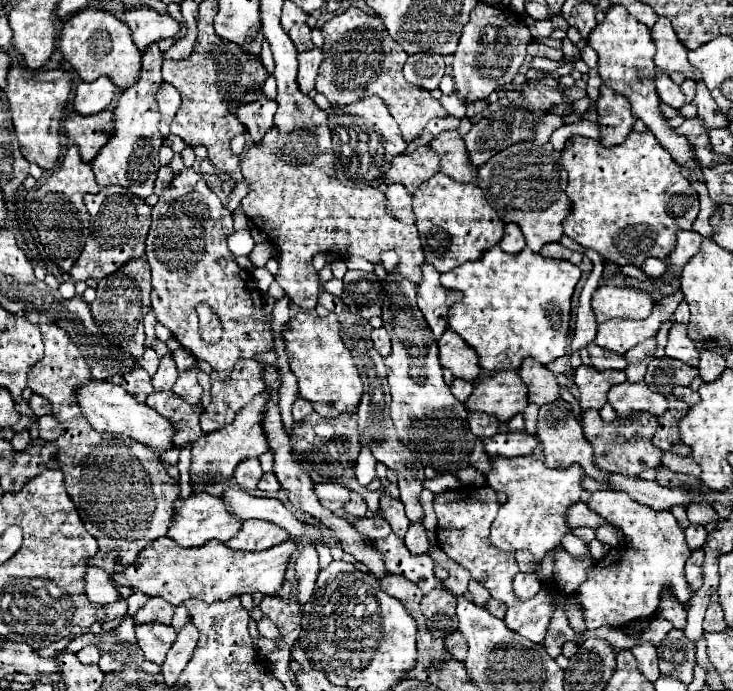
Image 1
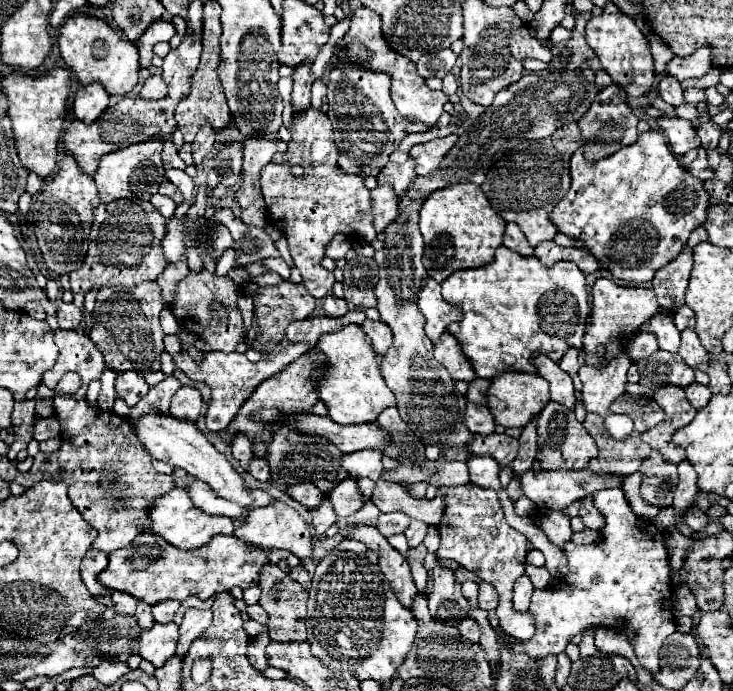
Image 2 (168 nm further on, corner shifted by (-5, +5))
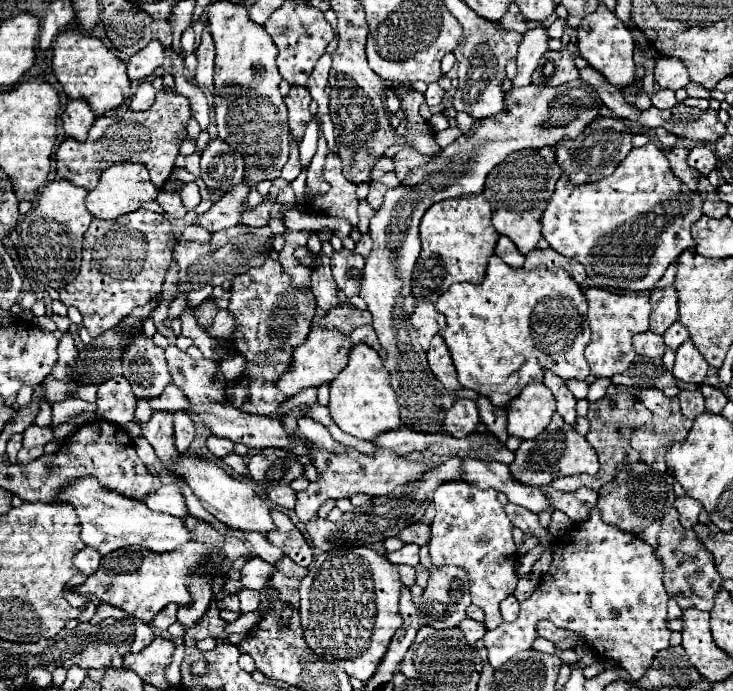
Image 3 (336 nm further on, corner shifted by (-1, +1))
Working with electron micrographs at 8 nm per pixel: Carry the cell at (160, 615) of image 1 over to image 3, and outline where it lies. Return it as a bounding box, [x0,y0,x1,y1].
[152,604,178,630]

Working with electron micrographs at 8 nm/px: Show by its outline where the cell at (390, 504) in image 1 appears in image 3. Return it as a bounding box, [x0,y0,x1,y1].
[388,544,420,568]

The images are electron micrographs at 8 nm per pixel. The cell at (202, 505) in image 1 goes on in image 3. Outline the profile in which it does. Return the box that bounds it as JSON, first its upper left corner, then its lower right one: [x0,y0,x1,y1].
[56,476,192,556]

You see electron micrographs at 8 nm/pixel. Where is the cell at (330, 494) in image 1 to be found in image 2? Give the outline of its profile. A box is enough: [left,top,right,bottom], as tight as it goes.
[286,482,326,508]

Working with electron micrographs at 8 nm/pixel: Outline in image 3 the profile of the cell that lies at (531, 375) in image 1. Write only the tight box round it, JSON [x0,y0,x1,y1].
[544,370,576,424]

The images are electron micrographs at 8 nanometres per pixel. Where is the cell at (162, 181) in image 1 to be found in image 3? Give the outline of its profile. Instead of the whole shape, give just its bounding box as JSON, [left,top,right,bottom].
[156,190,186,218]

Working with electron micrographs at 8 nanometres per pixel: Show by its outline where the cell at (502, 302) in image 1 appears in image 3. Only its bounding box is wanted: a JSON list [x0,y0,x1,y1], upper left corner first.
[436,256,590,408]

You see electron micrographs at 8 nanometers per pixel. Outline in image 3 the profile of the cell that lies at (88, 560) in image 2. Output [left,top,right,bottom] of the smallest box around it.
[74,546,100,576]

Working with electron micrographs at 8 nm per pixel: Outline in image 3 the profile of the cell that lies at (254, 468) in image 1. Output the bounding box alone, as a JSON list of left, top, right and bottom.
[206,436,234,458]

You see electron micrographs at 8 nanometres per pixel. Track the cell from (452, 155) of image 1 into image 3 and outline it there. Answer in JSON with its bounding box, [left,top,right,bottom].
[392,146,430,180]

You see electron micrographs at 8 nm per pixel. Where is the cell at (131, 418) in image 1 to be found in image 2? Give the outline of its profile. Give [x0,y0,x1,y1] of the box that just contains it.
[128,410,252,506]

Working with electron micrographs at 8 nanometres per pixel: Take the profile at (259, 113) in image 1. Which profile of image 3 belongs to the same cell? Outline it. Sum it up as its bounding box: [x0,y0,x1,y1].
[194,180,248,232]

